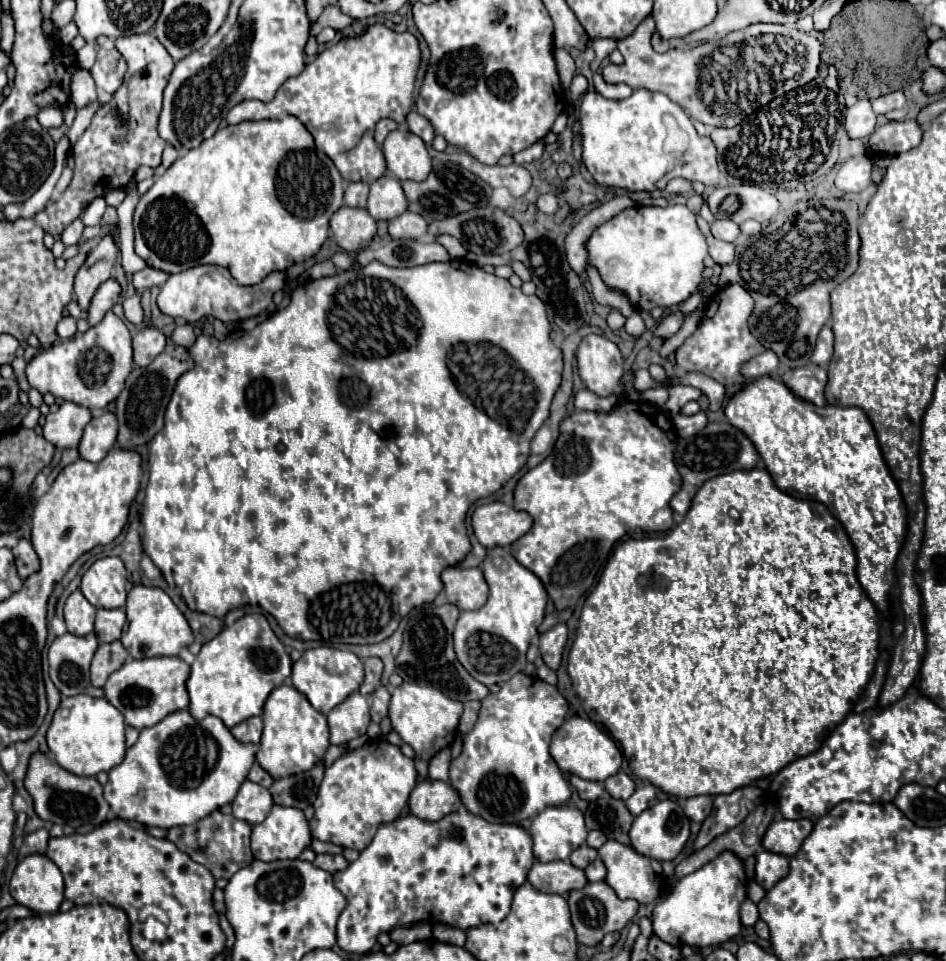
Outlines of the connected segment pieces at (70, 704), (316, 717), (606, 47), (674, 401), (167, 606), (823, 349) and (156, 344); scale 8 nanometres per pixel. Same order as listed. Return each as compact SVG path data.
M88 694L62 698L58 710L54 712L52 724L48 728L48 746L54 760L72 774L96 776L102 770L110 770L120 760L124 760L124 716L106 698L92 698Z
M282 684L272 690L264 704L264 732L260 738L260 750L256 754L258 764L270 772L274 778L286 778L292 774L300 774L310 770L316 762L320 762L330 746L328 742L328 724L322 712L316 712L296 688Z
M596 40L594 42L594 52L596 52L596 62L602 62L604 58L610 56L610 52L616 48L614 40Z
M668 386L668 392L670 392L670 398L668 398L664 410L670 416L676 416L686 402L700 398L700 390L692 388L692 386Z
M134 586L127 594L127 622L122 633L122 644L132 658L150 658L150 656L178 656L180 648L190 646L194 642L192 630L178 610L178 606L170 600L170 596L156 586Z
M826 324L822 330L820 330L820 336L816 340L816 348L812 352L812 362L818 364L818 366L826 366L830 356L832 356L832 346L834 346L834 334L832 334L832 328L830 324Z
M144 328L132 338L134 348L134 364L136 366L148 366L166 346L166 336L158 328Z

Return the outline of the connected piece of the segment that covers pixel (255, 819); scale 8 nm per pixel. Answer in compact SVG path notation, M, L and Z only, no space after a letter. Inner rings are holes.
M246 780L240 786L240 792L232 802L232 814L238 820L244 820L254 826L254 824L260 824L266 820L272 806L274 806L274 802L272 802L270 792L264 786Z

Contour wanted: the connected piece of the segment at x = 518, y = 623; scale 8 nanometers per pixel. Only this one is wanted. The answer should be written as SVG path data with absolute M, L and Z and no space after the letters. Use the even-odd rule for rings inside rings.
M504 548L490 550L488 558L482 562L482 572L490 586L488 602L480 610L460 614L454 630L454 650L472 678L492 686L510 680L526 668L526 650L544 620L548 592L540 578L516 562ZM496 558L504 560L506 566L498 566Z

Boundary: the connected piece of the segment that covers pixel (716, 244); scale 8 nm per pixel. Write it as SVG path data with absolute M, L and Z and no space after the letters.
M698 218L698 224L700 224L702 232L706 234L706 240L708 240L708 248L710 248L710 256L712 256L712 260L714 260L718 266L730 264L730 262L734 260L734 244L716 240L716 238L710 234L710 226L708 226L702 218Z

